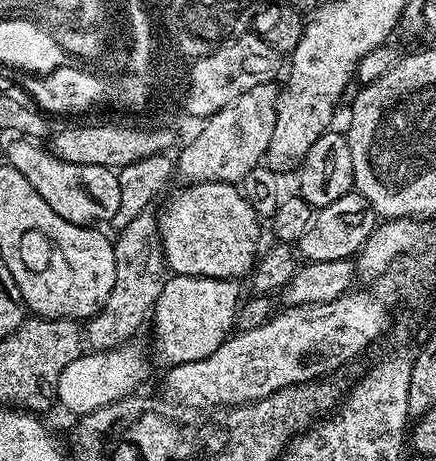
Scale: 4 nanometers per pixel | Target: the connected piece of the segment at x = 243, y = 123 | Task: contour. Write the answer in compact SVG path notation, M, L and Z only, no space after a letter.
M266 83L259 87L251 87L251 91L243 91L239 99L231 99L231 103L227 103L227 107L221 109L221 116L215 117L211 132L193 141L187 153L179 153L177 173L185 180L185 183L198 181L240 183L252 168L266 160L271 143L271 131L275 131L275 119L277 118L279 89L278 86L275 86L276 84Z

